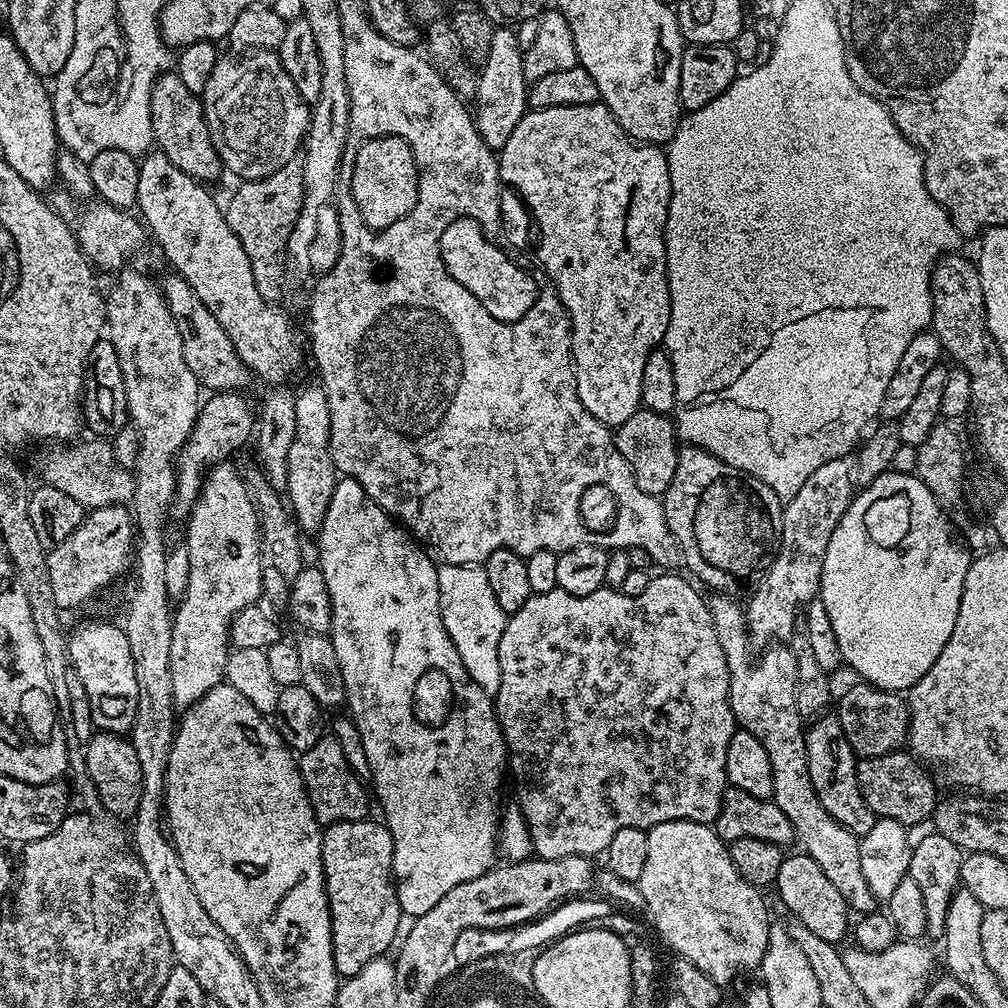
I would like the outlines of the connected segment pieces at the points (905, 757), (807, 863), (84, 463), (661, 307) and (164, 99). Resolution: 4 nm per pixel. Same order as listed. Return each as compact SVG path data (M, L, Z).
M911 751L891 752L880 759L857 759L856 773L858 774L858 786L866 798L866 806L870 806L870 810L876 817L893 820L905 826L913 826L912 824L920 824L927 816L929 819L935 813L937 806L935 799L908 800L908 791L911 788L926 787L929 776L925 765L917 760Z
M807 854L800 856L785 855L781 868L778 870L778 878L774 885L774 892L780 895L780 900L793 913L795 920L802 922L806 930L811 930L822 938L822 942L830 942L839 945L843 936L847 937L850 932L850 909L847 902L838 894L838 890L822 874L822 866L814 862Z
M91 439L84 440L81 444L68 442L63 446L45 447L48 449L36 456L39 479L50 486L58 486L58 490L70 494L70 498L74 498L74 502L78 502L86 510L131 501L132 492L136 488L133 473L116 461L107 439Z
M603 102L586 106L558 106L557 108L538 108L528 110L513 134L507 139L504 148L498 152L500 162L500 183L513 184L520 191L526 207L536 219L536 228L540 231L540 245L534 251L544 273L552 281L560 300L568 311L568 323L572 330L572 362L576 370L578 398L594 418L609 426L626 422L630 414L641 407L642 369L646 367L646 358L660 345L663 345L666 326L670 322L670 290L668 289L668 259L664 249L664 227L670 206L670 170L668 157L659 147L642 144L627 136L618 126L614 114Z
M165 70L156 77L150 90L150 122L155 147L166 154L166 158L170 158L178 170L201 182L219 178L222 173L220 155L216 152L210 130L206 126L201 97L186 90L186 85L182 78L178 78L175 70Z

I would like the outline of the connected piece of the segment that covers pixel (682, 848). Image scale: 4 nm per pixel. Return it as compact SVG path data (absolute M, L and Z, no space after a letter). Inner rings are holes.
M693 820L662 822L647 829L647 833L650 846L638 887L644 908L652 915L652 924L660 931L661 938L677 952L677 957L694 962L702 974L714 978L721 986L728 986L739 972L755 973L768 945L768 908L760 897L761 889L738 874L729 845L720 839L715 827Z

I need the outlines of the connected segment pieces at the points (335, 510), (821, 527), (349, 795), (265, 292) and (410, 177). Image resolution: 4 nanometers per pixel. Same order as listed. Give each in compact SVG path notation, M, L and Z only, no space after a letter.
M347 478L337 479L336 489L330 498L330 506L324 515L324 521L318 533L320 539L320 560L318 566L326 578L326 590L330 594L332 607L332 631L330 639L334 646L334 654L338 654L338 662L342 666L342 682L346 682L347 711L358 726L358 734L362 734L362 746L366 746L366 758L370 761L371 783L376 783L374 796L380 799L380 808L384 811L383 823L388 825L394 842L394 862L392 874L396 882L396 893L401 913L405 917L415 918L426 914L440 899L446 898L454 886L462 886L462 882L470 882L470 878L478 878L486 874L498 863L498 829L502 815L500 804L500 787L506 780L508 764L508 747L504 745L504 735L496 717L496 706L493 697L482 686L478 686L466 674L466 666L462 666L462 658L458 658L458 650L454 642L446 634L446 626L440 613L440 595L438 594L437 561L432 561L425 549L393 517L373 504L371 498L358 486L358 482Z
M851 455L834 458L830 462L826 462L826 466L818 466L818 470L814 470L814 474L810 474L810 478L806 478L802 490L798 490L798 494L794 494L784 504L780 548L776 555L772 557L755 592L751 593L746 600L748 638L753 645L764 644L763 646L768 646L775 641L772 640L775 636L786 635L791 630L792 623L795 620L797 623L798 612L796 616L796 608L801 607L800 609L803 609L817 599L820 591L820 575L826 558L826 546L830 546L830 538L834 534L842 514L846 514L846 510L852 505L854 495L853 471L854 460Z
M321 736L318 742L314 742L314 746L310 746L310 750L299 753L298 763L306 794L310 798L310 806L321 825L354 822L369 815L369 789L367 792L364 789L365 783L357 778L354 770L350 770L350 762L346 762L346 754L342 754L342 746L336 741L335 736Z
M291 163L273 176L263 176L261 180L246 180L239 186L241 188L226 203L224 217L230 230L234 230L234 234L242 242L246 258L250 258L258 294L262 294L266 301L276 302L283 297L286 287L288 239L304 205L304 177L301 169Z
M376 136L361 143L359 150L356 151L351 172L351 194L368 228L376 231L388 229L394 222L408 216L410 210L417 205L419 168L414 154L402 150L404 147L404 140L400 136Z

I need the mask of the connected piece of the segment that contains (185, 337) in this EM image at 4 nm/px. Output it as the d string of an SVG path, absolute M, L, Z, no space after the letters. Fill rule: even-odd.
M169 274L162 280L164 301L170 310L170 318L174 318L174 326L178 326L178 334L182 334L182 354L186 358L186 366L194 370L197 380L205 389L217 392L235 392L247 389L247 384L254 380L253 373L238 358L226 330L210 310L206 310L206 302L198 298L194 286L175 274Z

